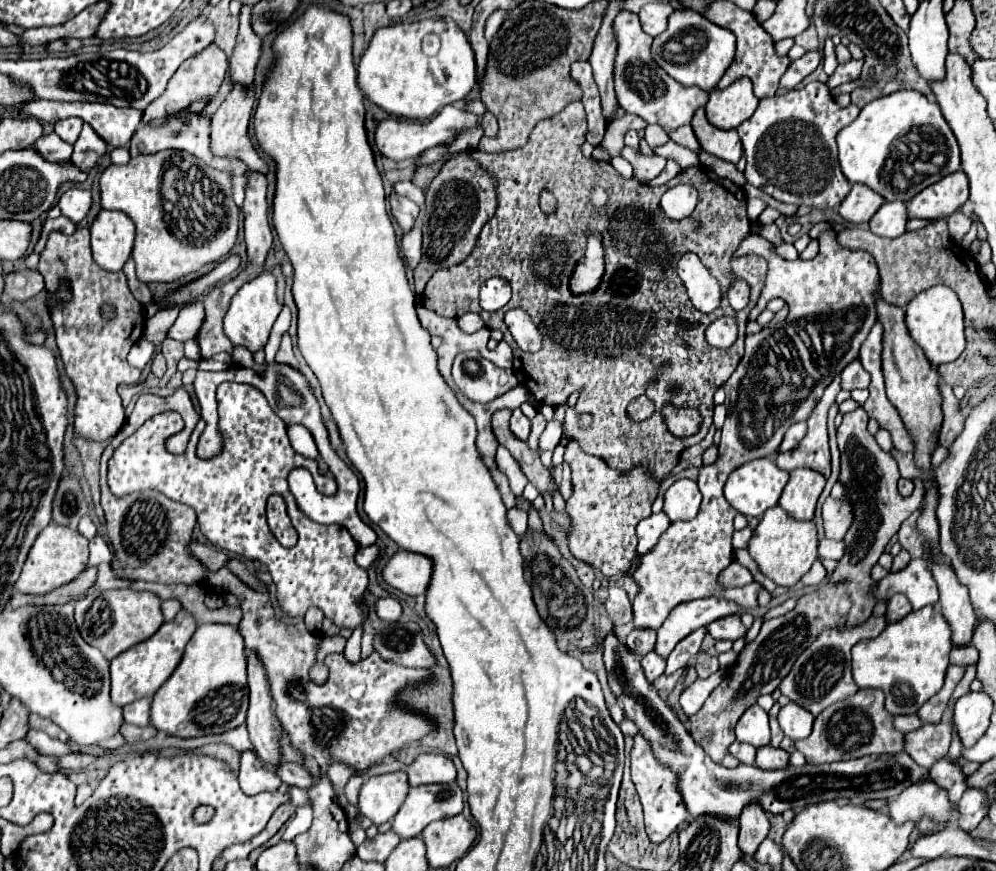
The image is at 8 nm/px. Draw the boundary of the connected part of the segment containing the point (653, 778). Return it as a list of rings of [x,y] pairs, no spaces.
[[[638,733],[634,739],[634,749],[632,749],[632,781],[636,785],[636,791],[640,795],[642,807],[644,807],[644,821],[646,821],[646,833],[652,839],[652,843],[664,841],[672,831],[680,829],[688,821],[692,821],[692,815],[686,813],[682,797],[676,789],[676,777],[670,773],[668,767],[660,765],[654,755],[650,745],[642,739]]]

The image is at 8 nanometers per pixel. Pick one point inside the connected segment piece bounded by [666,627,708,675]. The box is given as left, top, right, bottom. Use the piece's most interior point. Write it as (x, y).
(683, 654)

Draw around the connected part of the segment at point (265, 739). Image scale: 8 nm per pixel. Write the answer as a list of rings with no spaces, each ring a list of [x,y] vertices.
[[[254,653],[248,657],[248,689],[250,689],[250,707],[248,707],[248,733],[250,741],[264,763],[276,765],[280,761],[280,745],[272,731],[272,697],[264,677],[264,669]]]

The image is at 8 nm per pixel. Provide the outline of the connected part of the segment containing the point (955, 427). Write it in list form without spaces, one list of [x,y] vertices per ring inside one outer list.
[[[940,383],[940,389],[942,389],[942,397],[944,397],[944,425],[942,425],[940,443],[942,443],[942,447],[948,449],[956,441],[956,437],[962,433],[966,417],[960,411],[960,403],[954,397],[952,387]]]

